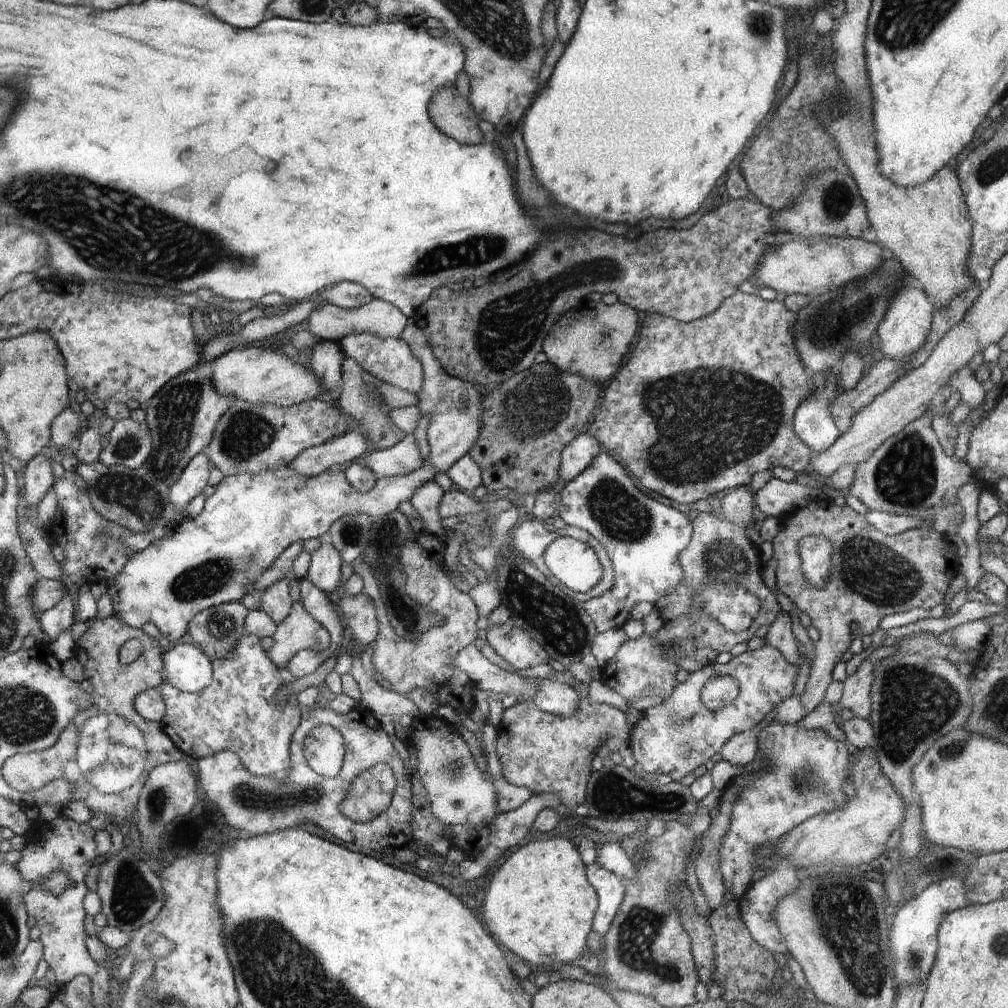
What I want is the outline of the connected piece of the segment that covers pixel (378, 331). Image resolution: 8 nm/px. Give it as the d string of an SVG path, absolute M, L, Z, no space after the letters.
M372 299L368 304L360 306L360 308L352 308L352 310L327 304L318 310L313 310L304 323L307 324L306 330L312 336L337 343L351 334L372 334L378 338L400 338L400 334L404 332L406 324L408 324L407 316L401 310L380 299Z

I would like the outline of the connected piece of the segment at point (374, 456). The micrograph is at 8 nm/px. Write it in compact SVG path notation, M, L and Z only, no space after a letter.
M412 434L403 436L400 442L386 450L372 450L366 458L362 458L364 464L380 477L408 476L410 472L416 472L422 468L420 449Z

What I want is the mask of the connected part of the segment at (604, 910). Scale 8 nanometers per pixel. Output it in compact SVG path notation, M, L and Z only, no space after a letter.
M598 862L585 867L586 878L592 884L598 895L598 908L592 920L592 930L600 936L605 936L614 920L626 888L622 884L622 879L608 870L604 870Z

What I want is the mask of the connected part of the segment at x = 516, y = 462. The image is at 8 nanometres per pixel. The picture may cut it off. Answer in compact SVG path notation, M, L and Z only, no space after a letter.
M547 361L483 390L480 436L468 454L482 472L483 485L489 490L510 488L522 497L560 485L562 451L587 432L602 395L602 382L566 374Z

